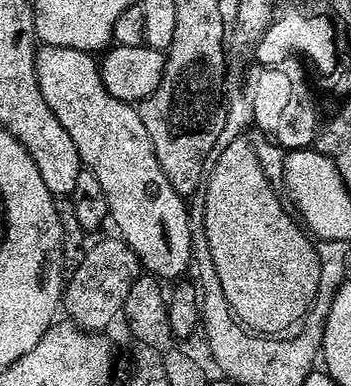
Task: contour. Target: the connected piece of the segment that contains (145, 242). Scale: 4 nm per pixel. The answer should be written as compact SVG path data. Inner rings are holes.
M42 45L34 58L40 95L52 107L52 115L60 119L60 127L72 135L83 166L100 179L110 208L109 220L118 228L117 236L138 256L147 274L159 279L181 278L181 273L192 265L190 211L187 202L168 183L137 108L110 94L103 70L98 70L91 54Z

